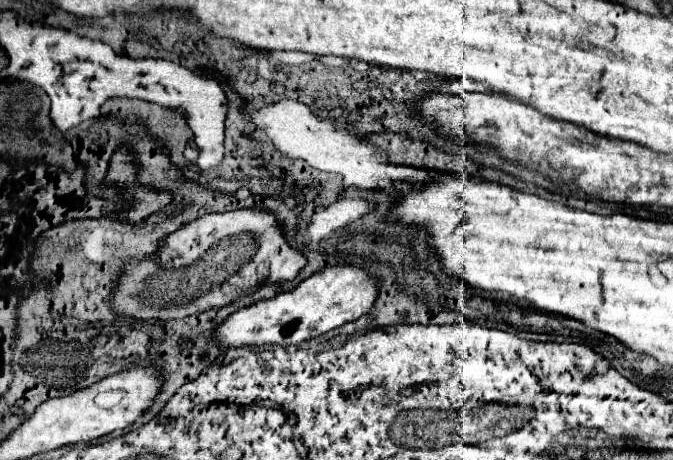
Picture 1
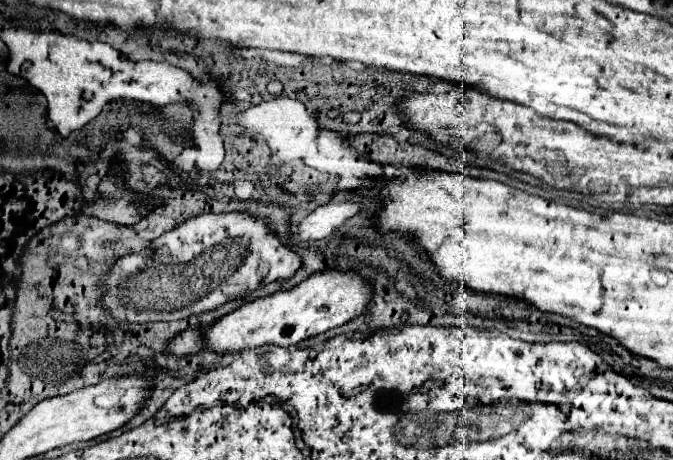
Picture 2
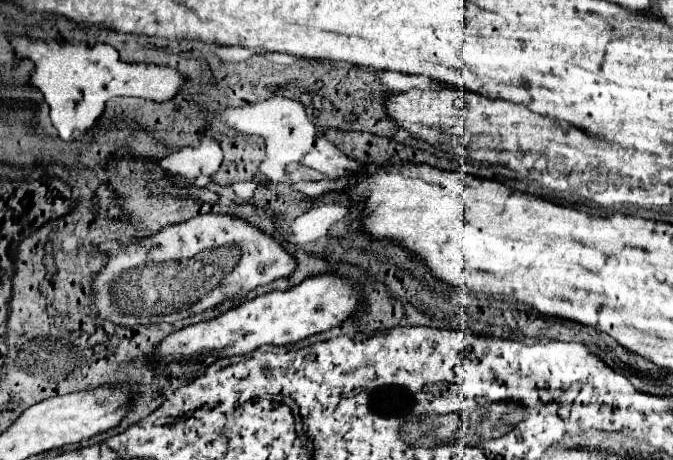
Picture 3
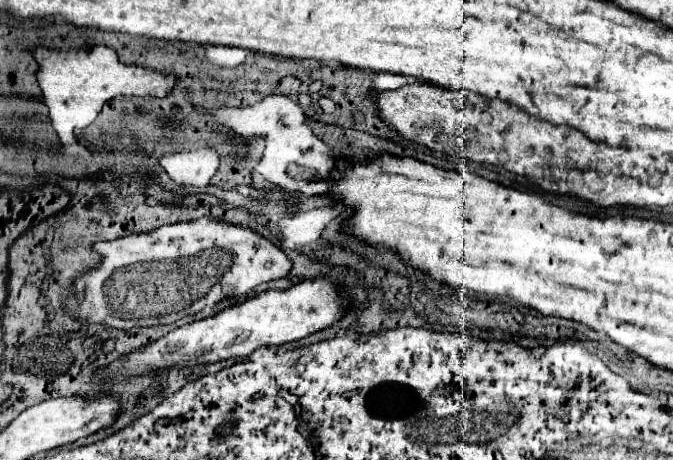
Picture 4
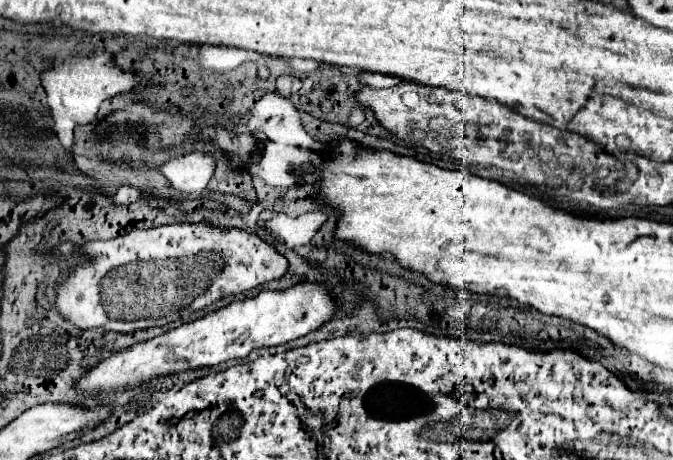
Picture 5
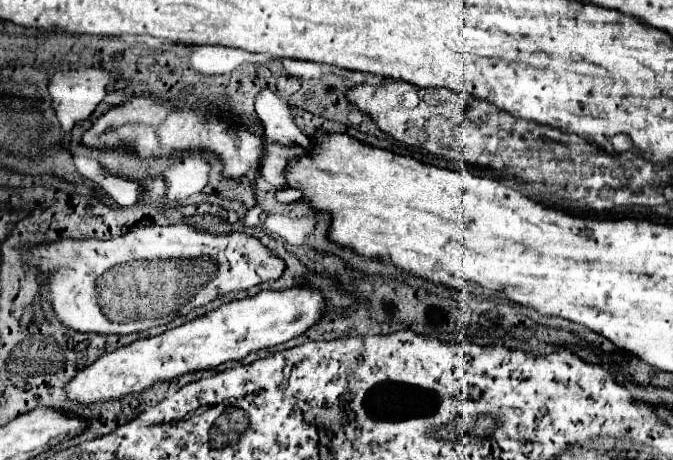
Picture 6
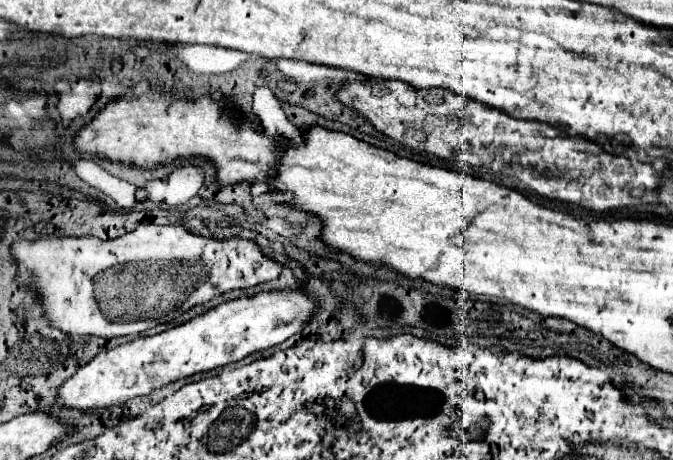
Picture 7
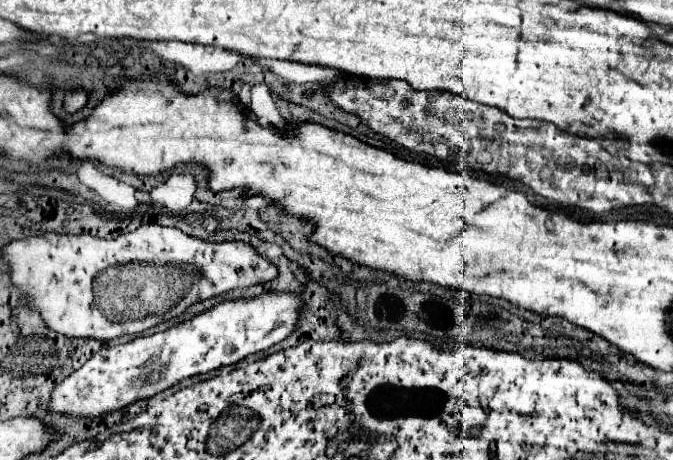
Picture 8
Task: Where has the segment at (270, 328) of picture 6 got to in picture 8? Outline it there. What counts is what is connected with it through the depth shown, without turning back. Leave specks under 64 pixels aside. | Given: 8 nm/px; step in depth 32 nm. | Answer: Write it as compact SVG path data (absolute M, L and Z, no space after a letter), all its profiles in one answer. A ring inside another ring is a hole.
M262 294L252 300L220 302L164 332L138 336L126 344L102 348L82 368L64 378L50 396L48 414L100 418L138 400L154 398L184 378L230 366L282 342L298 320L302 300L292 294Z

